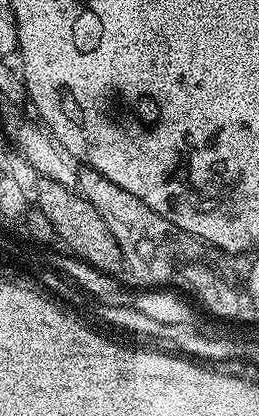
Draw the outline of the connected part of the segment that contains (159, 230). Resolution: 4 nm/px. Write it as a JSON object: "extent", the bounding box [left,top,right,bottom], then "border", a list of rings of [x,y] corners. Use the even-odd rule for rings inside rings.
{"extent":[78,167,194,289],"border":[[[93,167],[81,170],[78,190],[86,201],[90,201],[90,205],[94,205],[94,209],[98,209],[102,221],[106,221],[110,233],[114,233],[114,241],[118,241],[122,249],[128,275],[132,274],[138,282],[145,283],[148,287],[158,287],[157,289],[177,278],[176,264],[194,246],[191,238],[185,237],[174,224],[166,221],[166,217],[154,213],[154,209],[150,209],[146,201],[138,201],[134,193],[126,193],[126,189],[114,185],[114,181],[102,177],[102,173],[98,173]]]}

